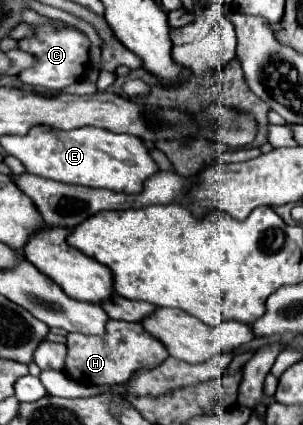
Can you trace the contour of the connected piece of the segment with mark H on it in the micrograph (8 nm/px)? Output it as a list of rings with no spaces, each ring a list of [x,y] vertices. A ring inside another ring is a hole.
[[[108,320],[104,336],[68,334],[66,340],[68,354],[64,362],[64,374],[70,380],[88,386],[116,386],[128,382],[138,370],[150,370],[168,358],[168,350],[164,350],[164,346],[154,336],[148,336],[140,324],[118,320]]]

